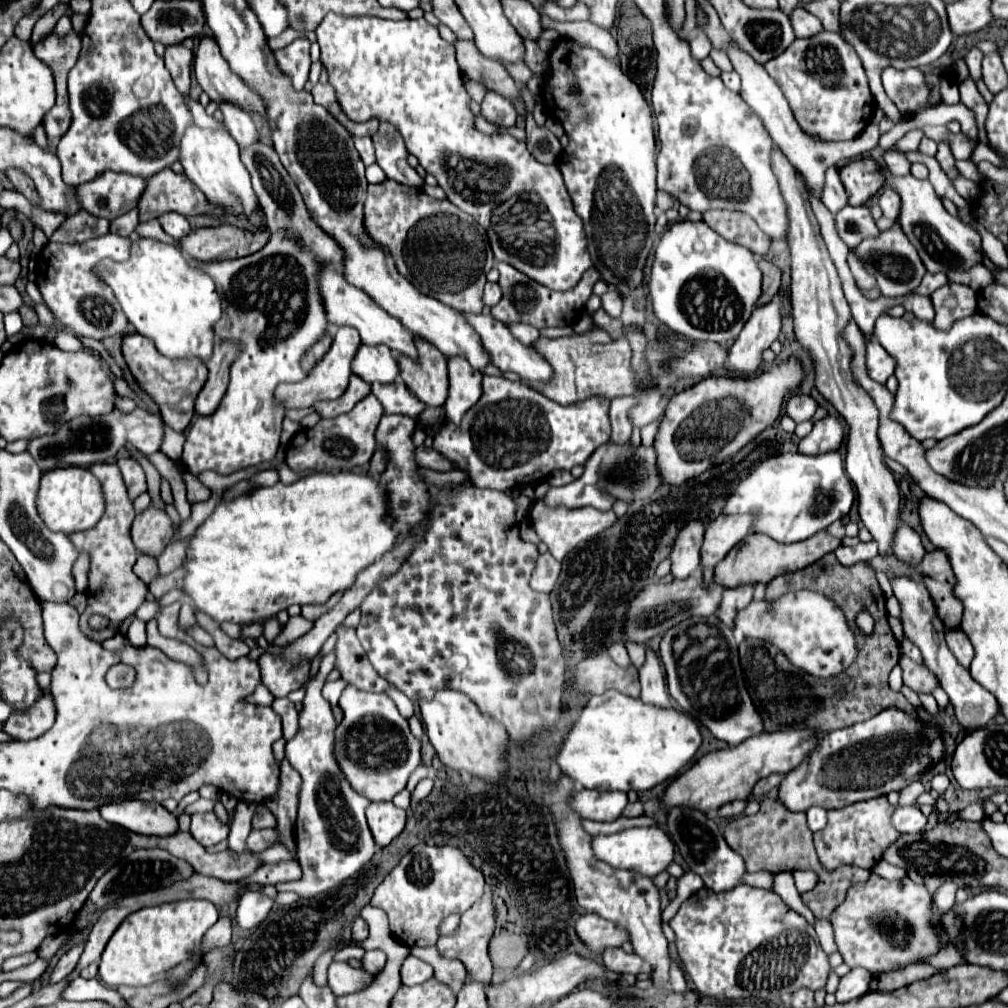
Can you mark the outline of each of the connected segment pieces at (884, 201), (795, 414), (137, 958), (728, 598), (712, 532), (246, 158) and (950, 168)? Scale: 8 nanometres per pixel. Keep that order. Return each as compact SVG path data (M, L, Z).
M884 188L884 190L880 192L878 206L882 208L882 216L886 216L886 218L890 218L890 220L896 220L898 214L900 214L900 200L898 200L898 194L896 194L894 190Z
M796 394L796 396L790 396L790 398L788 398L786 414L788 414L794 422L804 422L804 420L812 420L816 408L818 408L818 404L816 404L816 400L814 400L812 396Z
M180 900L142 908L128 916L102 952L98 978L108 988L148 986L158 980L186 984L186 978L202 962L204 934L216 924L218 910L210 900Z
M742 584L738 588L728 588L724 592L722 604L718 608L718 618L724 624L732 626L732 620L734 620L736 612L752 602L752 594L754 594L754 584Z
M754 512L750 514L722 514L706 526L702 544L702 568L714 568L726 554L742 542L754 522Z
M258 144L258 148L242 152L242 162L252 176L252 188L264 208L268 226L274 226L274 234L260 252L246 258L220 262L188 258L188 262L208 274L218 288L222 318L214 324L216 340L230 340L242 346L242 352L230 366L230 386L218 410L206 418L198 416L186 434L182 464L194 476L206 470L232 474L276 456L286 408L276 400L274 390L282 382L300 382L306 378L300 360L328 334L318 278L322 266L332 266L334 272L344 276L342 248L318 228L274 148Z
M940 144L940 146L938 146L938 154L936 154L936 160L940 162L942 170L948 174L948 178L950 178L950 180L954 180L954 178L958 176L956 168L954 168L954 156L952 156L952 152L950 152L948 144Z

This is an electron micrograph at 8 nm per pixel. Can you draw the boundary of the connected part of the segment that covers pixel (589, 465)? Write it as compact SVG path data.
M606 442L600 448L594 450L594 454L586 460L584 464L584 474L560 488L550 488L546 494L546 504L562 504L566 508L580 508L580 506L594 506L598 510L610 510L616 500L624 502L634 502L634 500L644 500L650 498L662 484L658 464L656 464L656 452L654 446L632 446L632 442L616 444L616 442Z

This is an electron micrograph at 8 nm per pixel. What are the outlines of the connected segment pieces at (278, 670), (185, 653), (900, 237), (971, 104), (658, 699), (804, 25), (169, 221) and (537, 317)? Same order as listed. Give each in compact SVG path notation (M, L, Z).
M270 654L260 656L262 684L274 694L274 698L284 698L292 690L298 690L302 682L308 678L308 670L310 670L310 664L294 672L294 668L290 668L286 660L278 660L278 656L270 656Z
M150 620L146 624L146 634L148 634L148 646L160 648L168 658L188 664L194 670L196 682L198 684L206 684L208 674L206 674L206 668L204 668L204 660L192 646L188 646L188 644L184 644L180 640L170 640L170 638L160 636L160 632L156 628L156 620Z
M898 222L890 230L880 232L876 238L862 240L856 248L852 248L852 254L864 264L866 272L870 272L878 280L878 288L882 296L902 296L912 292L918 288L918 284L922 282L922 276L926 274L926 268L916 248L908 242Z
M966 78L964 82L960 82L960 100L962 104L966 104L970 110L974 110L976 114L976 122L978 122L978 141L987 144L1002 160L1007 160L1003 156L998 154L996 148L992 148L987 139L986 130L984 128L984 120L986 120L986 114L988 114L988 106L984 102L984 98L980 96L980 92L976 90L976 84L972 78Z
M646 650L646 664L638 670L640 674L640 700L658 708L672 708L672 700L666 688L664 670L660 666L660 660Z
M794 8L792 10L790 24L794 28L796 38L810 38L810 36L814 36L814 34L818 34L822 30L820 20L814 14L806 12L804 8Z
M176 212L162 214L162 216L158 218L158 222L160 222L160 224L162 224L162 228L164 228L170 236L174 236L176 240L180 240L182 236L186 236L186 234L190 234L190 232L192 232L190 222L188 222L184 216L178 216Z
M498 262L498 272L500 272L498 284L502 288L502 300L492 308L492 316L504 324L524 322L524 324L536 326L538 330L548 326L572 326L576 318L582 314L584 304L592 294L594 282L600 278L598 272L590 268L588 272L584 272L578 286L572 288L570 292L550 292L548 288L542 288L538 282L530 280L528 276L522 276L522 272L518 272L506 262Z

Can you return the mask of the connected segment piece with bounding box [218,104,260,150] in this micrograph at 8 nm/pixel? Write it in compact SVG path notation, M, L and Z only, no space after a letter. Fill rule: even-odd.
M220 104L218 108L224 114L224 126L230 130L232 138L238 142L238 146L242 150L260 142L256 124L254 124L254 120L250 120L250 116L246 116L246 112L238 112L238 108L230 108L228 104Z

